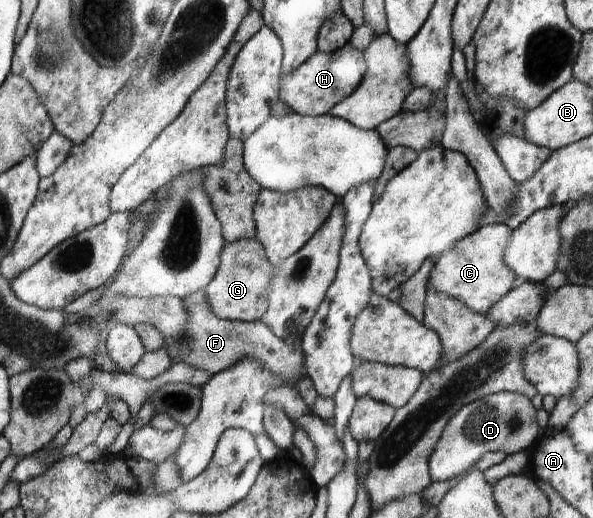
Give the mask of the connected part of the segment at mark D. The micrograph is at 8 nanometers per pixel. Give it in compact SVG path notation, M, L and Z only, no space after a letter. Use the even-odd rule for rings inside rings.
M500 392L477 399L464 406L451 423L447 423L447 431L442 432L441 438L434 448L429 460L429 474L432 482L453 480L456 476L473 469L483 457L491 452L501 451L509 456L529 450L533 443L539 425L535 417L535 407L531 399L517 393Z

